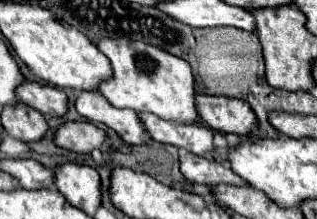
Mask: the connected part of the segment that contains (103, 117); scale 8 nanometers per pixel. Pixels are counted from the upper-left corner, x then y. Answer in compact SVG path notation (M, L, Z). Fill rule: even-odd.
M98 91L78 93L74 107L84 119L114 129L120 139L130 145L140 145L146 139L146 131L138 123L138 115L130 109L118 109L110 105Z

